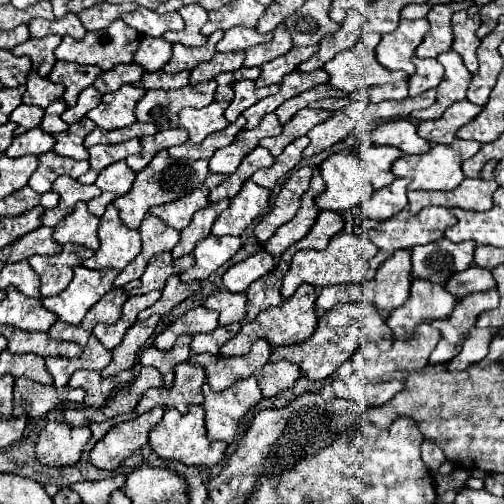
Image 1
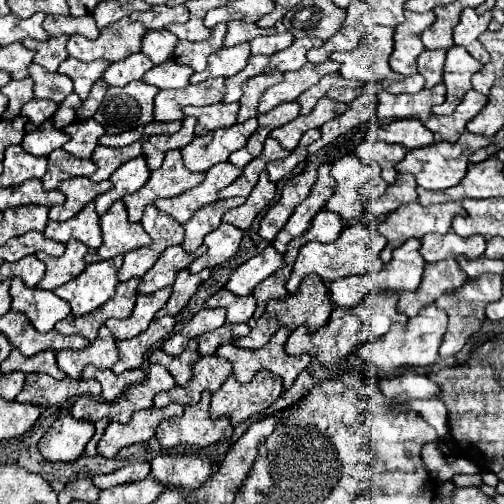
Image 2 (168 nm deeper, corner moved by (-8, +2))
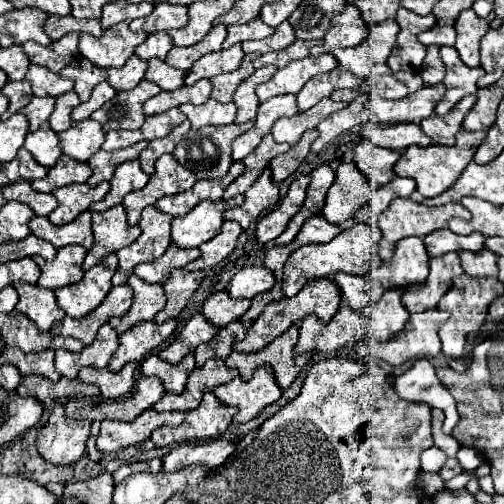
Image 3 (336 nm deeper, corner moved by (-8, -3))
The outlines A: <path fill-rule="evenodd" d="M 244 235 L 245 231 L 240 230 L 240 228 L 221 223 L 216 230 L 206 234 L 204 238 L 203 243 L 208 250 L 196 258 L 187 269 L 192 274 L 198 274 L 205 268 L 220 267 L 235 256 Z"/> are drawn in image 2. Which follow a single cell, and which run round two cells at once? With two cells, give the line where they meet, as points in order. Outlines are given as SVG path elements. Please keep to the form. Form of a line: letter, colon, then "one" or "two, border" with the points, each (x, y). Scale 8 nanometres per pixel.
A: one

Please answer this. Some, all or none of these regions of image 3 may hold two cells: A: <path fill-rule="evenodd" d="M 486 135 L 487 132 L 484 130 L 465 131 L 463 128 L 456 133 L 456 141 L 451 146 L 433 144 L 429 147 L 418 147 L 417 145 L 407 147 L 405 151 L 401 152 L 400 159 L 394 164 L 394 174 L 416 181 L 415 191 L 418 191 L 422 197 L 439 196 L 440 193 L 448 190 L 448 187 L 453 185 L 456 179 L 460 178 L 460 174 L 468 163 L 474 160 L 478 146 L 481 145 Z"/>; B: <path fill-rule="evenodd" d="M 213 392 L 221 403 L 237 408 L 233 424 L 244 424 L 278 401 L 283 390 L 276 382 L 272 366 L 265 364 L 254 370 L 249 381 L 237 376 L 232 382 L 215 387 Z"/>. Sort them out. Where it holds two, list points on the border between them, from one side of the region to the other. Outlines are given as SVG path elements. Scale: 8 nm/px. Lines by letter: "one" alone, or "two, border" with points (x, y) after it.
A: one
B: one

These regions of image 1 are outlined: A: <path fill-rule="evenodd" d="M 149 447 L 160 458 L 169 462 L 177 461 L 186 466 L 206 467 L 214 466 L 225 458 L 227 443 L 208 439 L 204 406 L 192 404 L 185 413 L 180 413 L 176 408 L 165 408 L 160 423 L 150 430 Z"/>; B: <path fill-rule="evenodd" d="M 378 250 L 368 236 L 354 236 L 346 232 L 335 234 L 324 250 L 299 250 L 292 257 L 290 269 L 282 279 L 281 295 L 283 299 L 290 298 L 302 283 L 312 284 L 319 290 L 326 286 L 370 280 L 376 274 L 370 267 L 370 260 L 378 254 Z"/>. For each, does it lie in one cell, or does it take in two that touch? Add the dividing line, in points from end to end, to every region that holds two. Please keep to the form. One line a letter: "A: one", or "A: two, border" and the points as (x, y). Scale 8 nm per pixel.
A: one
B: one

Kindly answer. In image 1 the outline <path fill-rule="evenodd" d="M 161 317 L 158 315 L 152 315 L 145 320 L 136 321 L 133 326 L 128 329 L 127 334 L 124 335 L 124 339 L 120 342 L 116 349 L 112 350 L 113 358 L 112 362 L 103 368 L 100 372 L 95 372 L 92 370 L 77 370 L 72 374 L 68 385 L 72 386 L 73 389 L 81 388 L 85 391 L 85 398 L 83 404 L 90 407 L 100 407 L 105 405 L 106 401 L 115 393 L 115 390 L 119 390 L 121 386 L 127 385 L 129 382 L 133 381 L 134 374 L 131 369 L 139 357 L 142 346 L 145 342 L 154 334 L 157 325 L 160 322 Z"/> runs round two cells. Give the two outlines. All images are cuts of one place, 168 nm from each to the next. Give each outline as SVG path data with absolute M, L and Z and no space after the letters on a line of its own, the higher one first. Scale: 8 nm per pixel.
M152 315L145 320L136 321L128 329L124 339L116 349L112 350L112 362L100 371L102 378L110 378L122 371L132 369L139 357L142 346L154 334L161 317Z
M80 369L72 374L68 385L73 389L81 388L85 391L84 405L100 407L105 405L115 390L119 390L121 386L127 385L133 379L134 374L131 369L110 378L102 378L100 372Z

